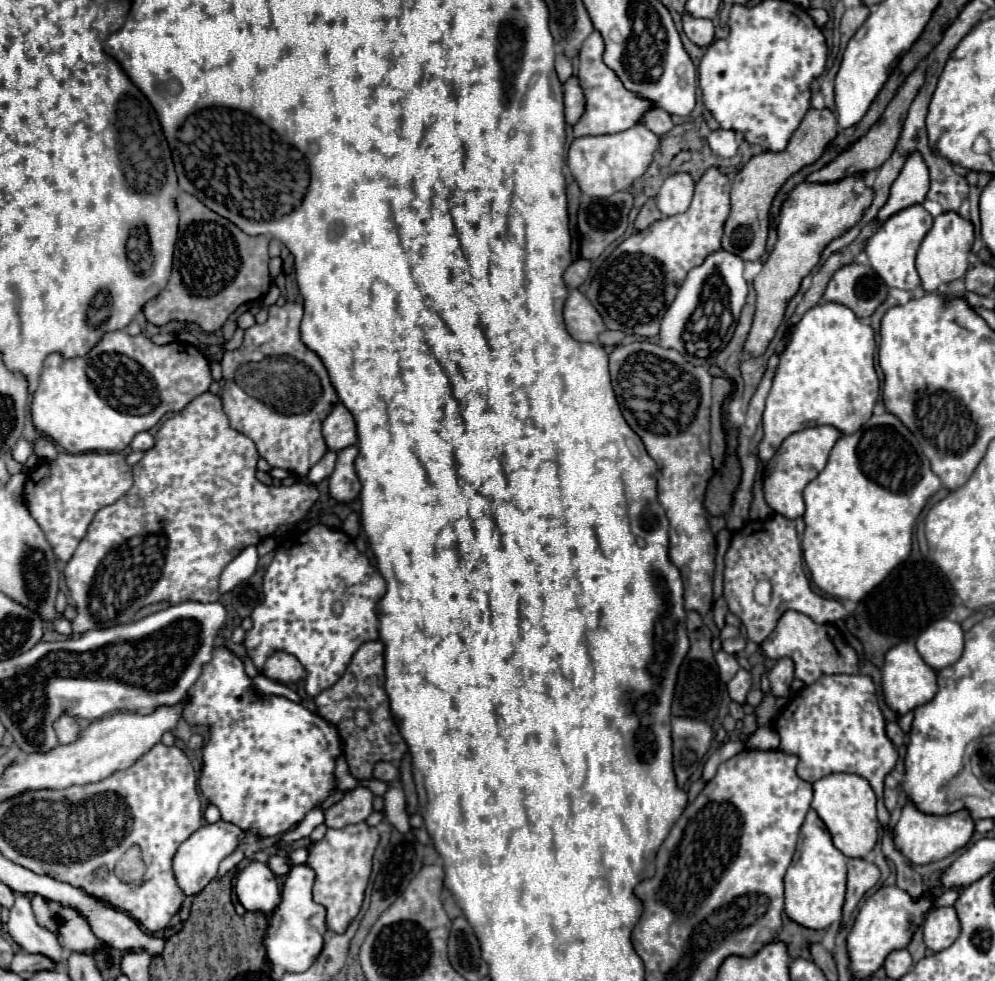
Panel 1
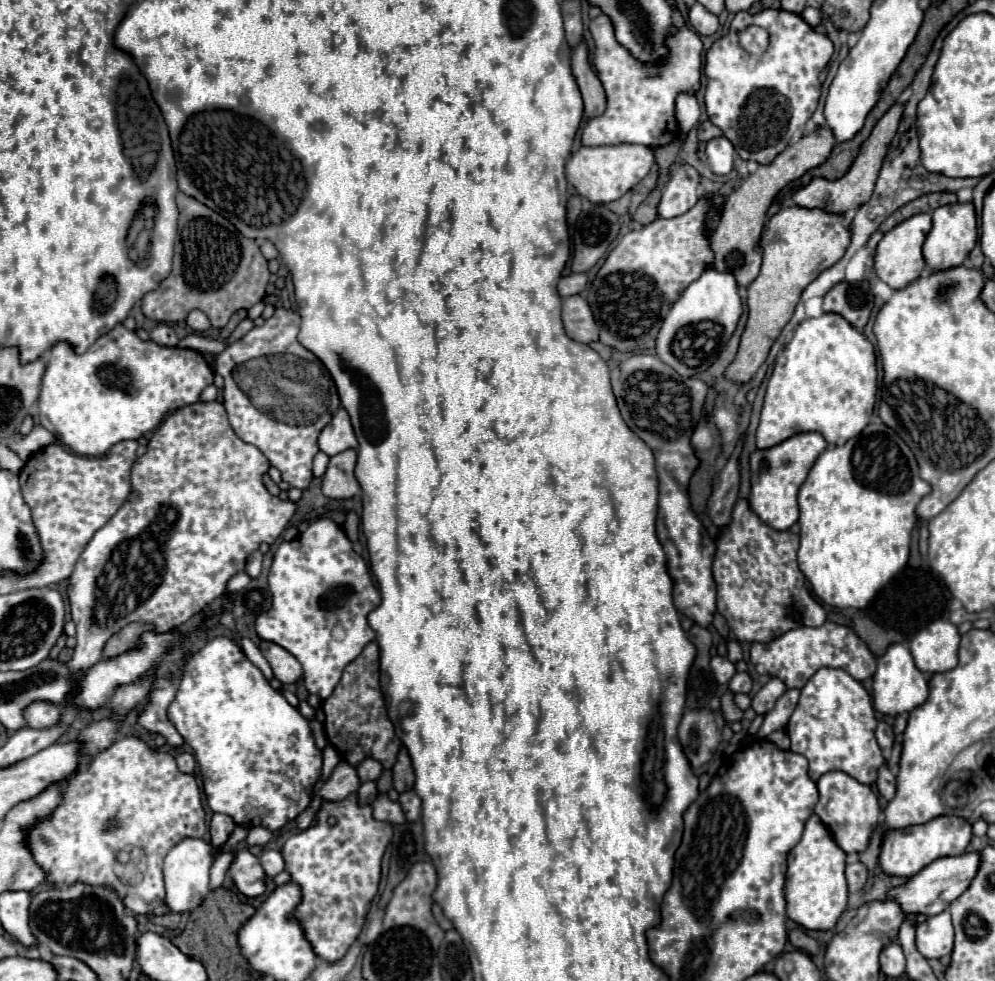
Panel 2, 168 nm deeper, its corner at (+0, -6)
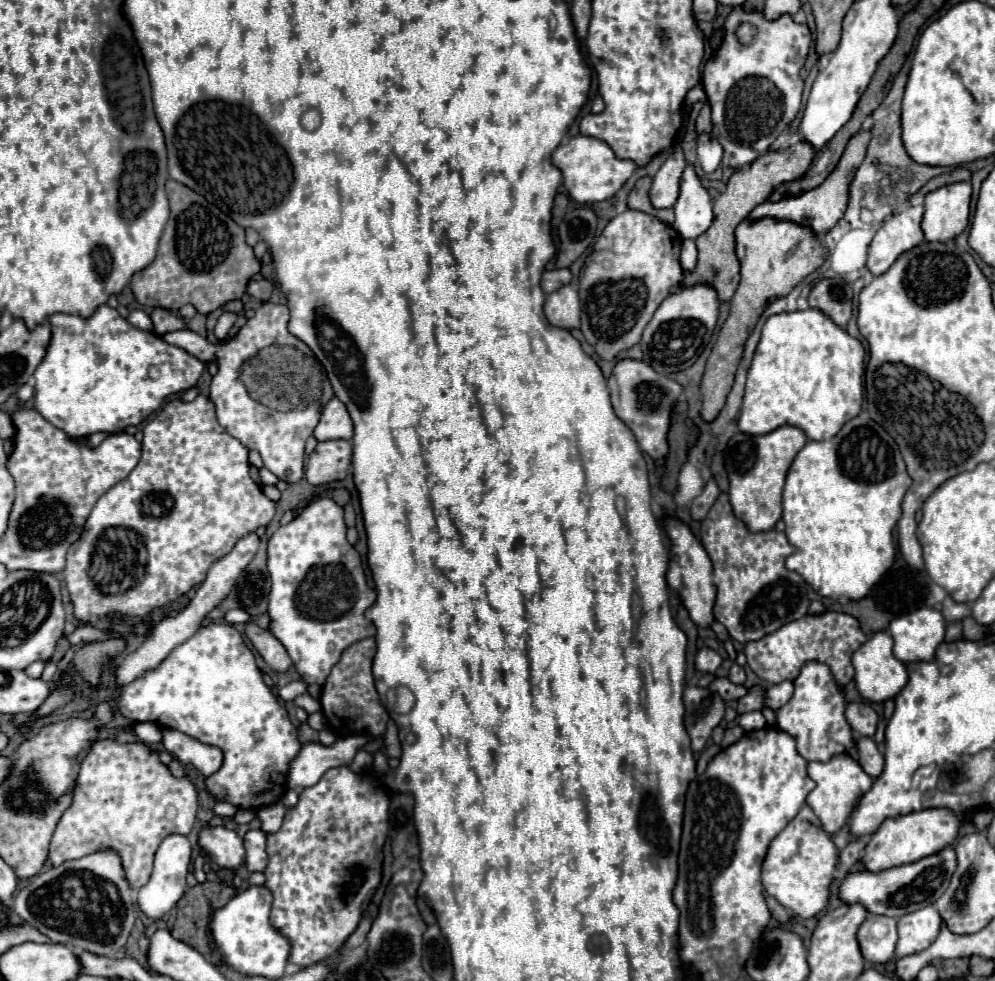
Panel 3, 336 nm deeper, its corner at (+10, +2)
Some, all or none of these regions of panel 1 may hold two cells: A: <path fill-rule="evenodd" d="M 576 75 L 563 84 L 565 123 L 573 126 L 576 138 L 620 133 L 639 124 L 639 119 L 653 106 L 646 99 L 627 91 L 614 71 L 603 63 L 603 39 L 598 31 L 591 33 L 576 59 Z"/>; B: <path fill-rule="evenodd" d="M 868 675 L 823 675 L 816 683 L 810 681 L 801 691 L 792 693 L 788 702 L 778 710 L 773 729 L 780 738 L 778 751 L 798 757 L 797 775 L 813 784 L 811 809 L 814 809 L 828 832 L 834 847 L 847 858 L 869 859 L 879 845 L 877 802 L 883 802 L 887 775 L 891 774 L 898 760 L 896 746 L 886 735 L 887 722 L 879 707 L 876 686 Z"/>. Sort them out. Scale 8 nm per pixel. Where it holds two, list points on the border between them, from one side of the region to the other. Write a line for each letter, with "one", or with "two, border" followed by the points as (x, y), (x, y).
A: two, border (576, 75), (584, 103), (582, 113), (573, 125)
B: two, border (812, 783), (818, 778), (833, 772), (859, 774), (869, 784), (877, 801)

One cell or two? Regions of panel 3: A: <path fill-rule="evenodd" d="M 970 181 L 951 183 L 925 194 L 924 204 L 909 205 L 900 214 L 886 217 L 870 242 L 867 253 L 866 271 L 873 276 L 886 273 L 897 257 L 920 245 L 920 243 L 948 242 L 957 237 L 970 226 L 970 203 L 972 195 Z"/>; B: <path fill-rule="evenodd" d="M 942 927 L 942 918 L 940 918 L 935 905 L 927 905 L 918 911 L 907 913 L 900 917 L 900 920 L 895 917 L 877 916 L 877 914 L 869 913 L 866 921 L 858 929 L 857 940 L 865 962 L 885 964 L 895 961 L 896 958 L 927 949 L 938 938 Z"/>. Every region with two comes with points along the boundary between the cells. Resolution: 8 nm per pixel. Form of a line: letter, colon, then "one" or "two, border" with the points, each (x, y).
A: two, border (923, 204), (920, 227), (925, 239)
B: two, border (897, 920), (897, 937), (894, 952), (896, 957)

